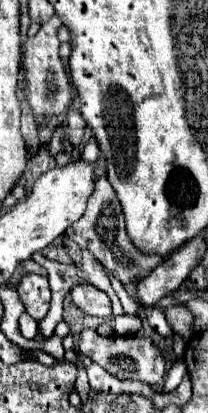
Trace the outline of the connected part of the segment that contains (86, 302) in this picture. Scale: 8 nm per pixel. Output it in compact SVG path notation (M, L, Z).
M76 285L72 289L72 299L86 315L94 315L94 317L112 315L110 297L92 285Z

